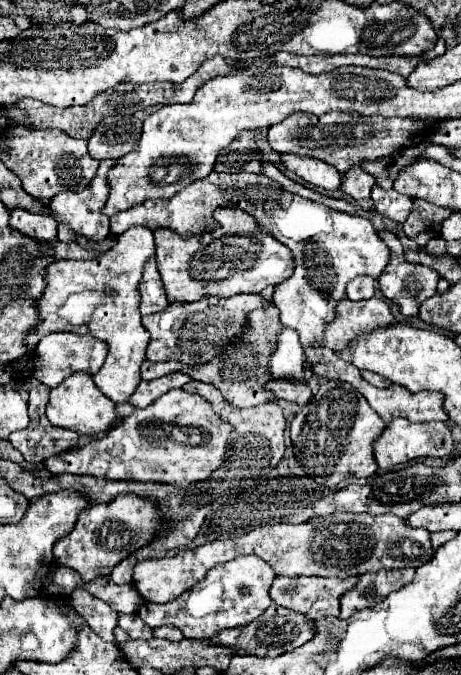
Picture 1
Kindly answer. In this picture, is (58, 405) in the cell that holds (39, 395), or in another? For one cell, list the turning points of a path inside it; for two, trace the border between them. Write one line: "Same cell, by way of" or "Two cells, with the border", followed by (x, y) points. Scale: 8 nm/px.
Two cells, with the border (51, 388), (49, 402), (46, 406), (47, 419), (55, 427), (70, 429), (80, 433), (80, 435)

